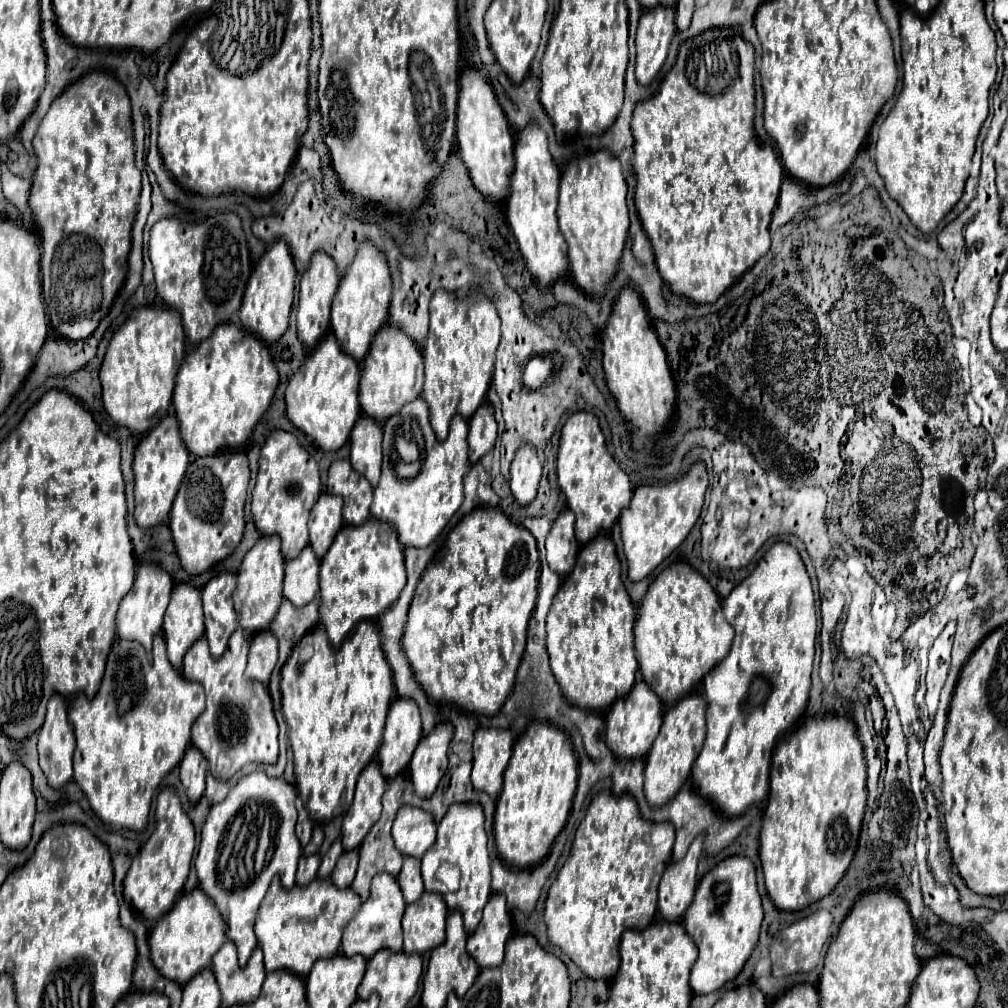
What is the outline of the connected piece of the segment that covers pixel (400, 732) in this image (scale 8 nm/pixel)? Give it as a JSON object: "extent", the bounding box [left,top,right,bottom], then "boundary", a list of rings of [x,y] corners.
{"extent":[377,698,421,778],"boundary":[[[397,698],[387,714],[383,744],[377,752],[377,762],[385,778],[405,772],[411,756],[421,740],[421,716],[413,700]]]}

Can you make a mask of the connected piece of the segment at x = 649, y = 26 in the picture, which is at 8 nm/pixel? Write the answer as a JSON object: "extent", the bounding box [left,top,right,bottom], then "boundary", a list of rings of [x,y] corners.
{"extent":[635,6,677,86],"boundary":[[[667,6],[651,8],[643,14],[637,28],[637,64],[635,76],[641,86],[649,86],[663,62],[667,60],[667,52],[671,40],[677,32],[675,26],[675,10]]]}

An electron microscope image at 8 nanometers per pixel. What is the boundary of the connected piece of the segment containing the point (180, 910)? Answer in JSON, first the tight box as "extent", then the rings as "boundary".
{"extent":[151,888,225,984],"boundary":[[[195,888],[193,892],[183,894],[173,906],[173,910],[167,912],[151,930],[151,960],[159,974],[171,978],[177,984],[187,984],[199,970],[211,966],[213,954],[219,950],[219,946],[225,944],[225,940],[225,922],[219,910],[203,894],[203,890]]]}

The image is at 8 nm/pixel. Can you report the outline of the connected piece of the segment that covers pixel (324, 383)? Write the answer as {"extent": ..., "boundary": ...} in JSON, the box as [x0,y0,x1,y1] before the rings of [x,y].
{"extent":[285,334,361,452],"boundary":[[[329,334],[325,340],[319,342],[319,346],[309,352],[303,366],[289,380],[285,392],[287,418],[301,432],[311,436],[321,450],[335,452],[347,442],[351,426],[355,426],[355,422],[361,418],[357,388],[359,364],[349,354],[343,354],[339,344],[335,342],[335,336]]]}

